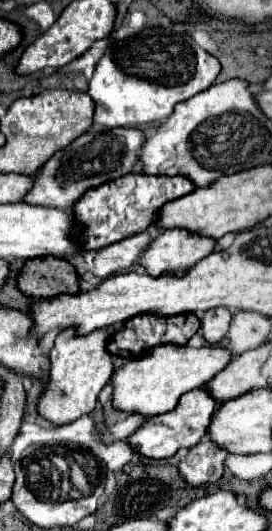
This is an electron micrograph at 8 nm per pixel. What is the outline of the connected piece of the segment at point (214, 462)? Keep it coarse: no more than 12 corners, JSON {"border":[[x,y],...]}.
{"border":[[202,439],[180,461],[190,487],[222,479],[228,451]]}

